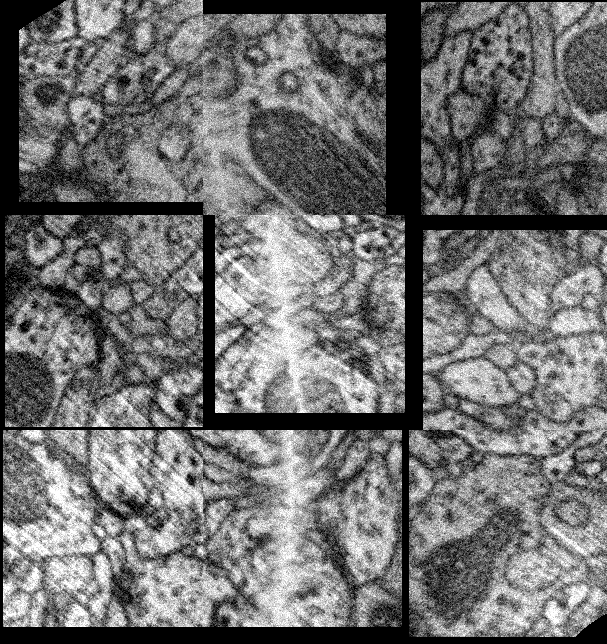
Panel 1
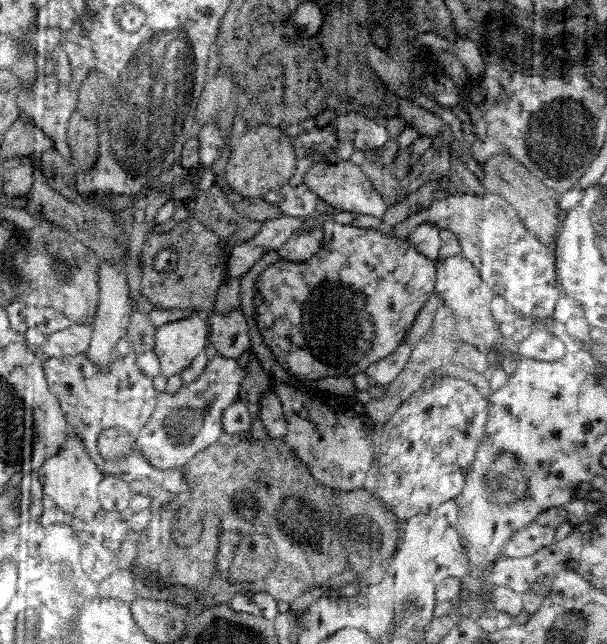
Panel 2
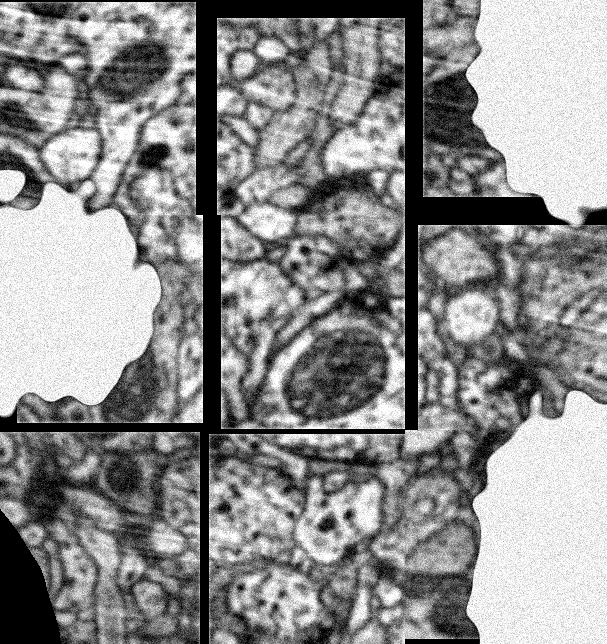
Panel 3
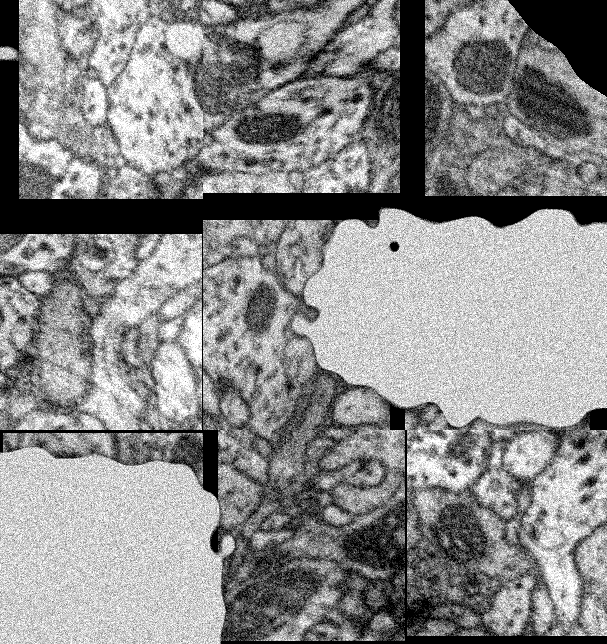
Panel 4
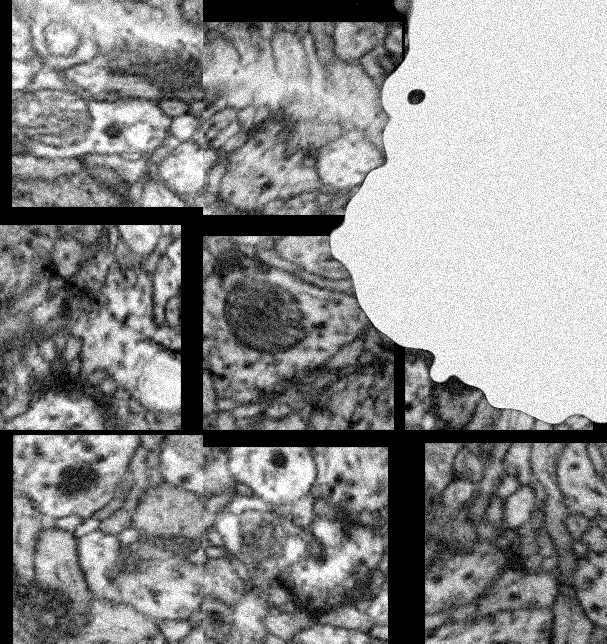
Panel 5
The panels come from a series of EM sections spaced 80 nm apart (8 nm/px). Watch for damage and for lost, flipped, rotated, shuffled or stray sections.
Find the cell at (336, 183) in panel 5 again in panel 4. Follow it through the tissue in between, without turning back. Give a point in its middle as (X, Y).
(366, 406)

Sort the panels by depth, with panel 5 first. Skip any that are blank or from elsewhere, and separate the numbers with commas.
5, 3, 1, 2, 4

